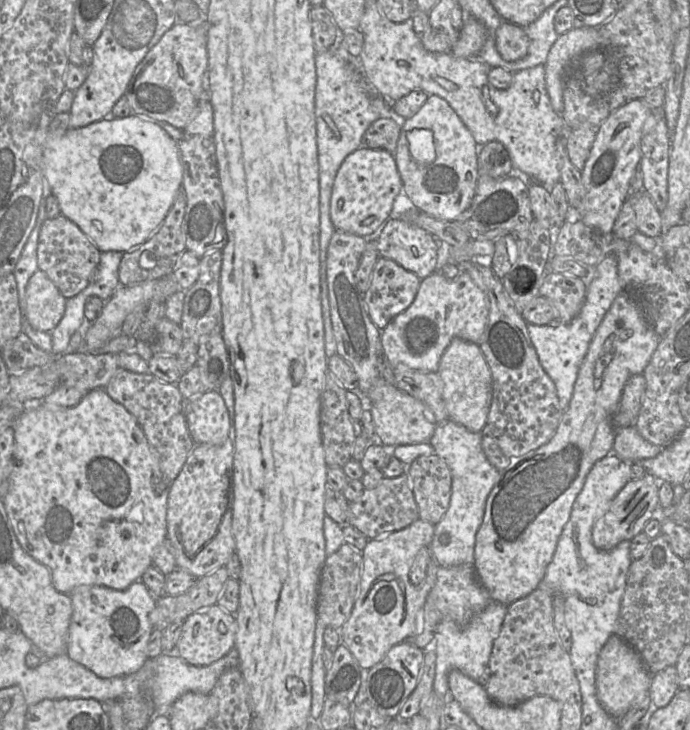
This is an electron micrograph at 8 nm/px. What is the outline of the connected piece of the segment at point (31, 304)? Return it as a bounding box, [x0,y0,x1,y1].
[23,269,66,332]

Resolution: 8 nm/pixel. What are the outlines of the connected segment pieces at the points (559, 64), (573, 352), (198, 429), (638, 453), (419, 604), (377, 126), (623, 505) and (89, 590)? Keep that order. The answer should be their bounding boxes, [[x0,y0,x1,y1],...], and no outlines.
[[545,27,602,114],[528,254,623,410],[184,390,233,445],[613,426,663,463],[338,519,434,669],[363,118,401,152],[592,472,660,551],[66,580,156,678]]

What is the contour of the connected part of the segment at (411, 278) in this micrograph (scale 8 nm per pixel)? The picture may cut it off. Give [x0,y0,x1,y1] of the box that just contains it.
[363,256,421,330]

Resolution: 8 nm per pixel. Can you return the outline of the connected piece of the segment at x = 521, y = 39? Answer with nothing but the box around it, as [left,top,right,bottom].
[496,21,530,61]

